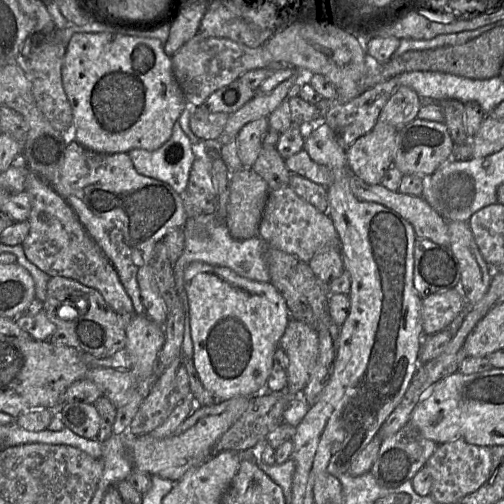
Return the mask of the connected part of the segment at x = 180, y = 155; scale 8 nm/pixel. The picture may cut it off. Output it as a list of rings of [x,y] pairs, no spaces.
[[[177,121],[171,138],[159,149],[132,149],[128,154],[137,173],[167,183],[178,194],[186,190],[192,164],[199,155]]]

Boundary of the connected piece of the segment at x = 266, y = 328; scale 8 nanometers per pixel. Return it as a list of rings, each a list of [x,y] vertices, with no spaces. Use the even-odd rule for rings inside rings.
[[[195,261],[184,272],[188,298],[193,361],[201,382],[216,401],[239,396],[254,396],[265,389],[271,373],[273,355],[290,319],[285,299],[270,282],[241,277],[227,267]]]

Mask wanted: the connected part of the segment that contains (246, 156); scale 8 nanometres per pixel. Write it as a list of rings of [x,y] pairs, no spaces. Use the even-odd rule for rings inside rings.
[[[268,118],[247,123],[237,135],[237,152],[243,168],[251,169],[262,148],[261,137],[268,129]]]

